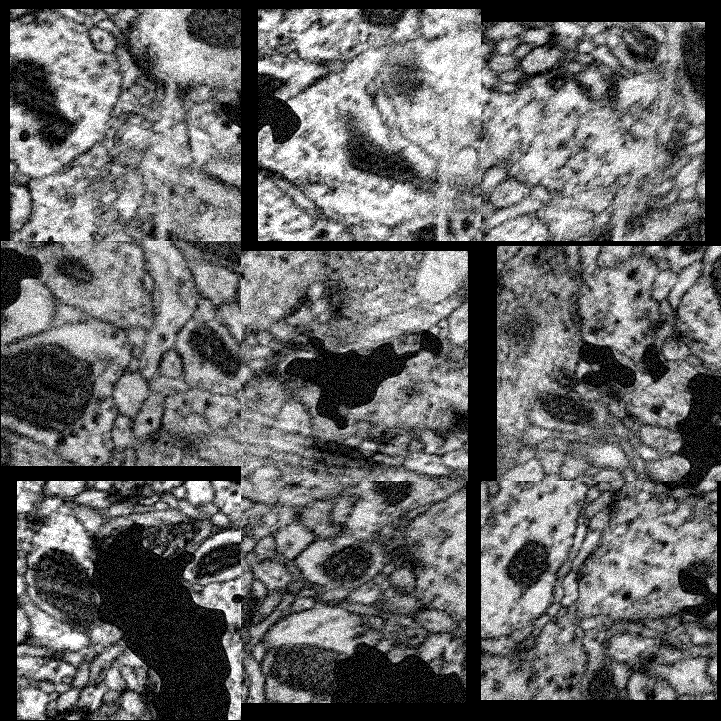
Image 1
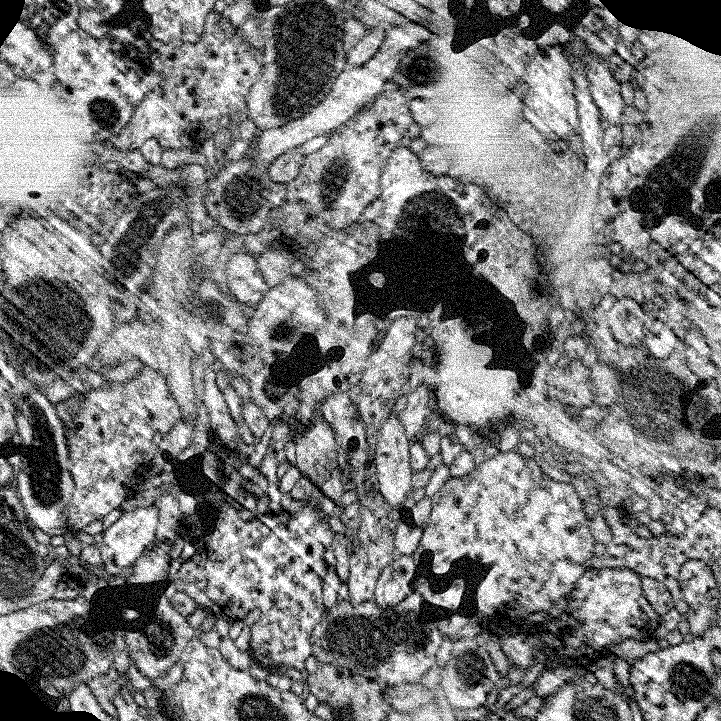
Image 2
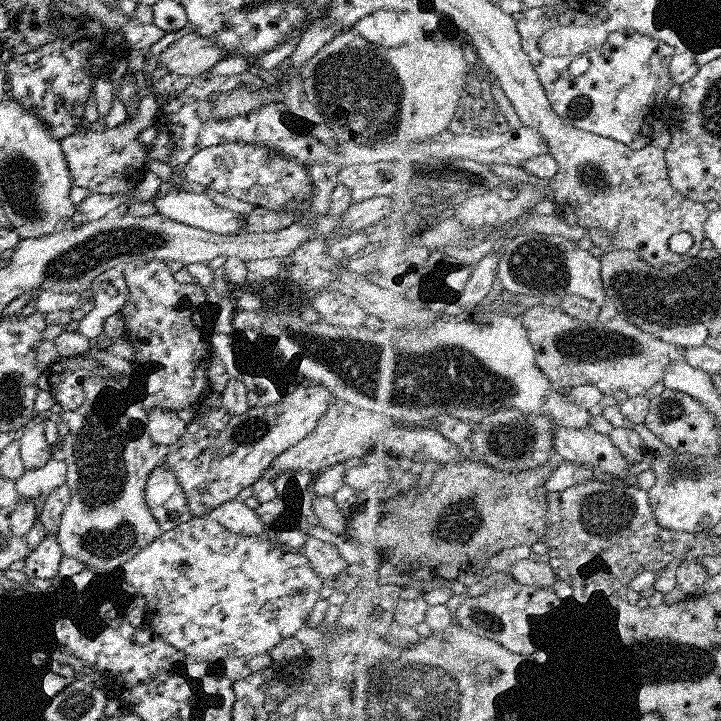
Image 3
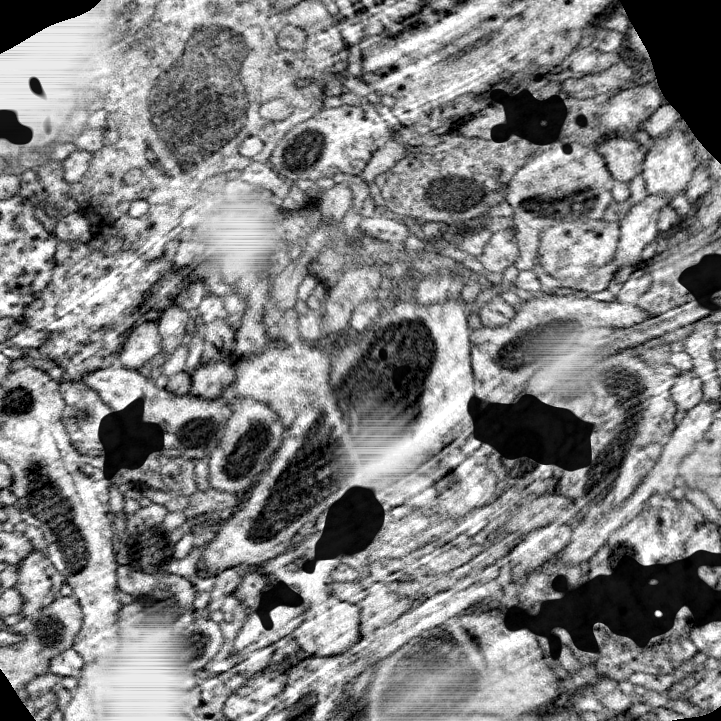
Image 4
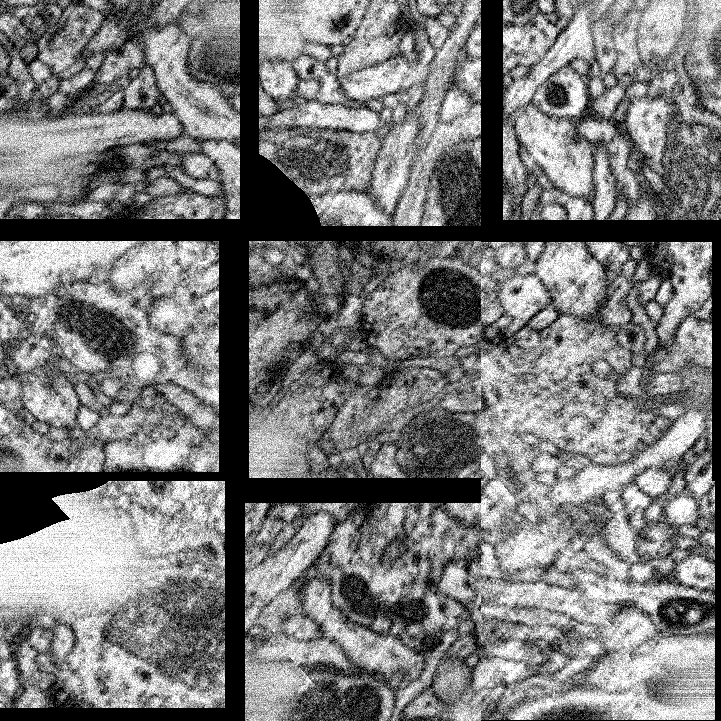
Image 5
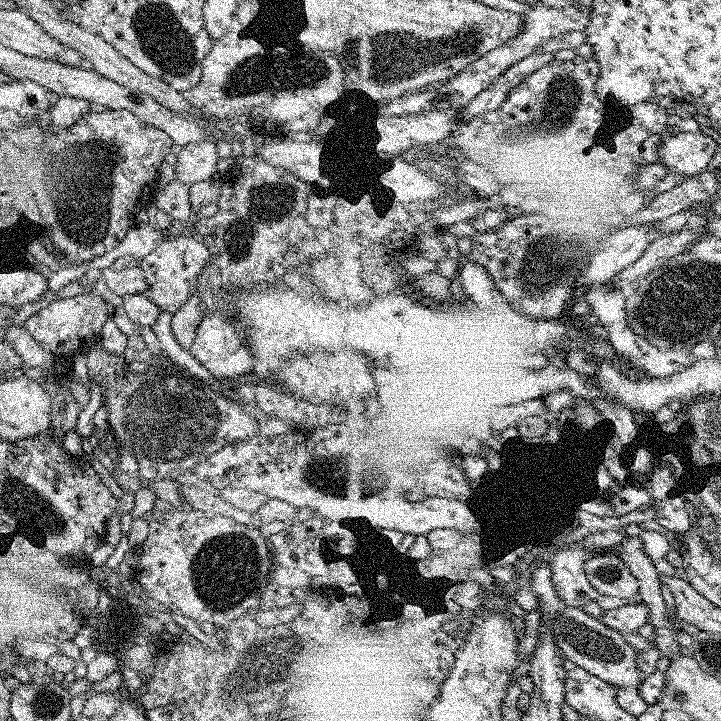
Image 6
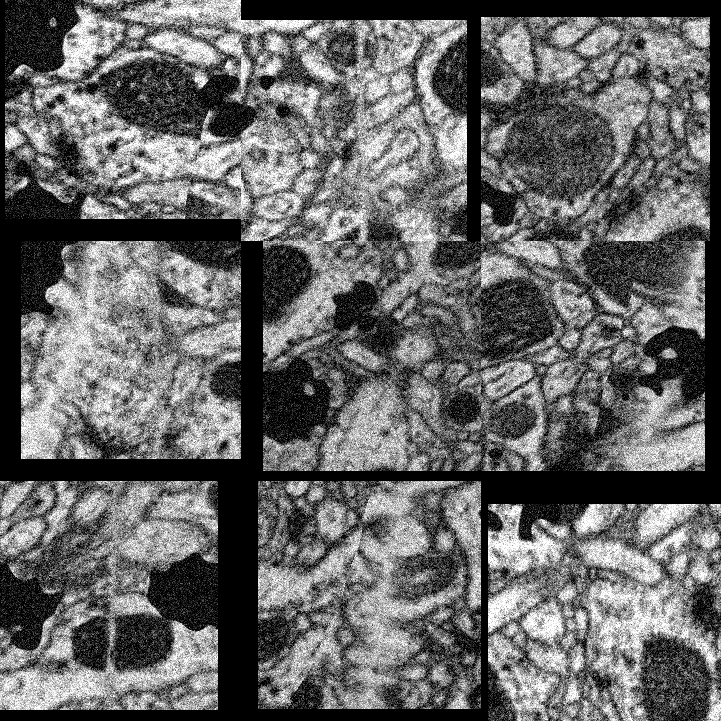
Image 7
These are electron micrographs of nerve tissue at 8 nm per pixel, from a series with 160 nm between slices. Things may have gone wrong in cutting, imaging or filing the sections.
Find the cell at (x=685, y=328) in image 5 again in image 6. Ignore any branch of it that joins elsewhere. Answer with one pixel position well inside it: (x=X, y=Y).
(x=624, y=620)

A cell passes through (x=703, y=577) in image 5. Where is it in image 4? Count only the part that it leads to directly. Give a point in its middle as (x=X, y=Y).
(x=218, y=382)

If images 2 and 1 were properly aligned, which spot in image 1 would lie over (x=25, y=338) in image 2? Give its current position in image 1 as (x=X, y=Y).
(x=388, y=51)

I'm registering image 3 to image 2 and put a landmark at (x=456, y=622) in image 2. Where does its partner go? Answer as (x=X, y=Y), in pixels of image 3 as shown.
(x=139, y=577)

